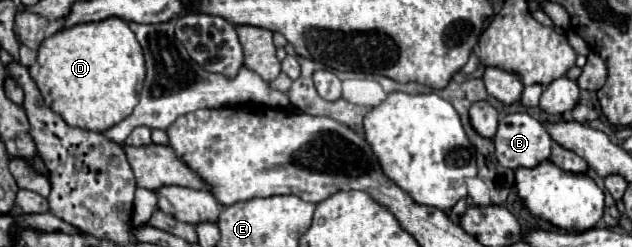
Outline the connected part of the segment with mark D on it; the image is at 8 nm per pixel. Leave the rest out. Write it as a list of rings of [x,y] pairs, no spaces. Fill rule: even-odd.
[[[121,18],[77,24],[45,38],[37,60],[29,66],[45,104],[69,126],[105,132],[133,112],[145,80],[143,50],[129,24]]]

